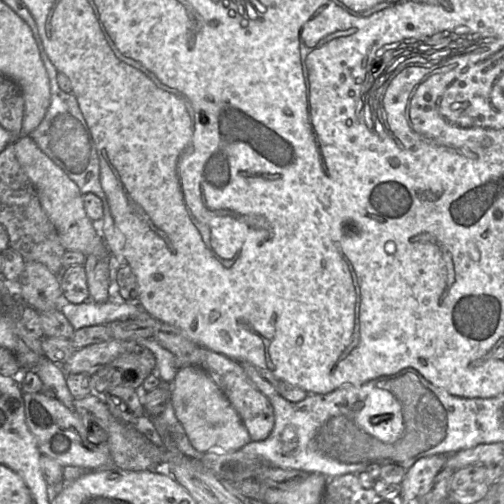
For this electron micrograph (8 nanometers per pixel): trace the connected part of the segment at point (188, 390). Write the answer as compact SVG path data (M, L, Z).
M196 366L178 370L171 383L171 400L177 419L197 451L234 452L251 441L241 417L205 370Z

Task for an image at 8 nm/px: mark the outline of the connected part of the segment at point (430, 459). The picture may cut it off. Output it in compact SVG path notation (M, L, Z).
M436 454L418 459L408 470L399 485L399 494L406 498L419 498L435 476L445 467L450 455Z

